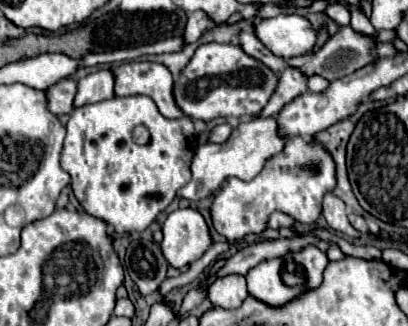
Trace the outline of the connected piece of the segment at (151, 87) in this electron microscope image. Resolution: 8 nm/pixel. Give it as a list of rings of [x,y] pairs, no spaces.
[[[124,62],[114,72],[114,94],[136,96],[144,94],[154,100],[160,114],[166,118],[180,118],[182,112],[174,104],[172,74],[158,62]]]

